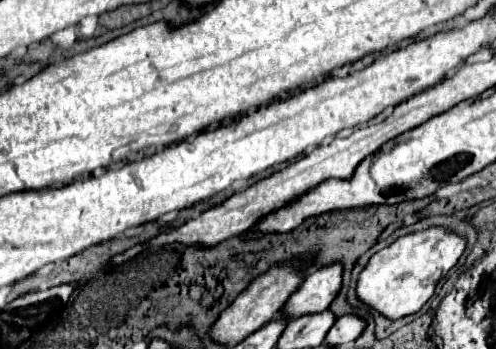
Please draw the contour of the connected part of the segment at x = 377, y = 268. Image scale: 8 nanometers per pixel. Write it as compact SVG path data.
M439 227L405 235L369 259L357 279L357 299L391 321L413 315L433 297L435 285L457 263L463 251L465 239Z

